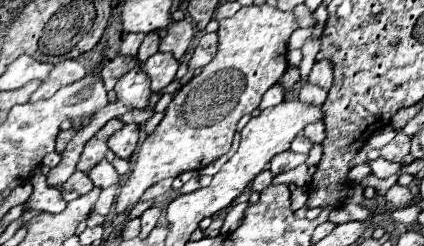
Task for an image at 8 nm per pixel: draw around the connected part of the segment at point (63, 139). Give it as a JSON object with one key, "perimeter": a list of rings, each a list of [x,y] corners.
{"perimeter":[[[69,128],[69,130],[63,130],[63,132],[59,132],[59,136],[57,136],[57,152],[59,154],[63,154],[63,150],[67,148],[67,144],[73,140],[73,136],[77,134],[77,130],[75,128]]]}

